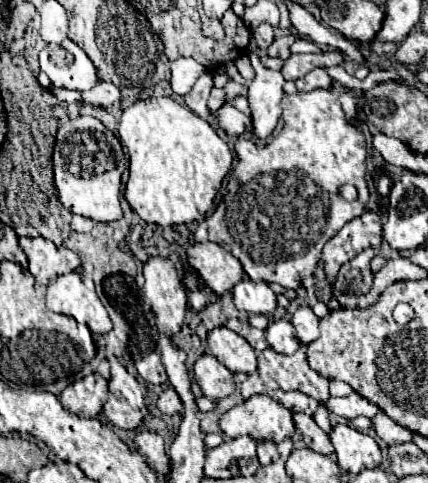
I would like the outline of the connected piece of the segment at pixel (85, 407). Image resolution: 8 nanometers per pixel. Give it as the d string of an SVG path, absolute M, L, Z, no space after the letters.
M90 373L70 383L60 393L60 403L66 411L78 417L96 417L108 399L108 381L100 373Z

